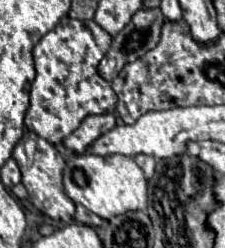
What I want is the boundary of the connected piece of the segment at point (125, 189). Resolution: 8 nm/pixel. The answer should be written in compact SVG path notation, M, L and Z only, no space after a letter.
M77 154L67 162L63 184L67 196L75 204L83 204L89 212L109 220L113 216L145 210L147 208L147 178L143 170L135 164L133 158L113 154L113 156L95 156L95 154Z

